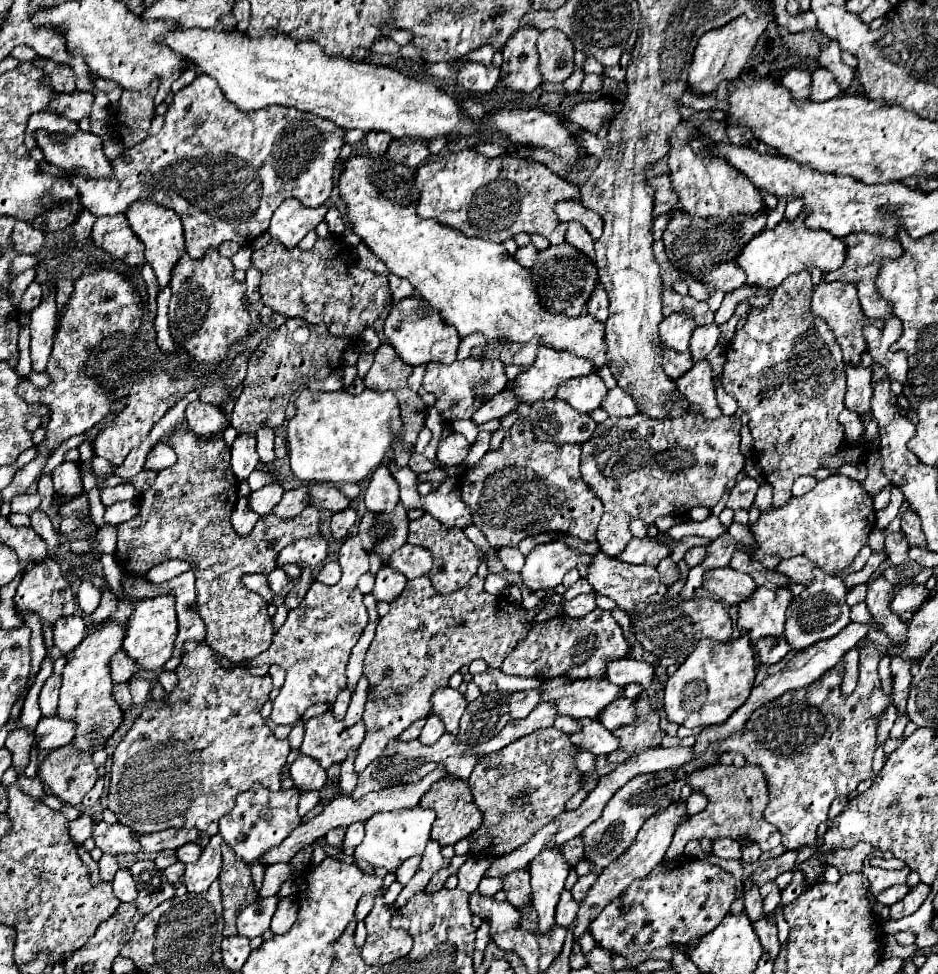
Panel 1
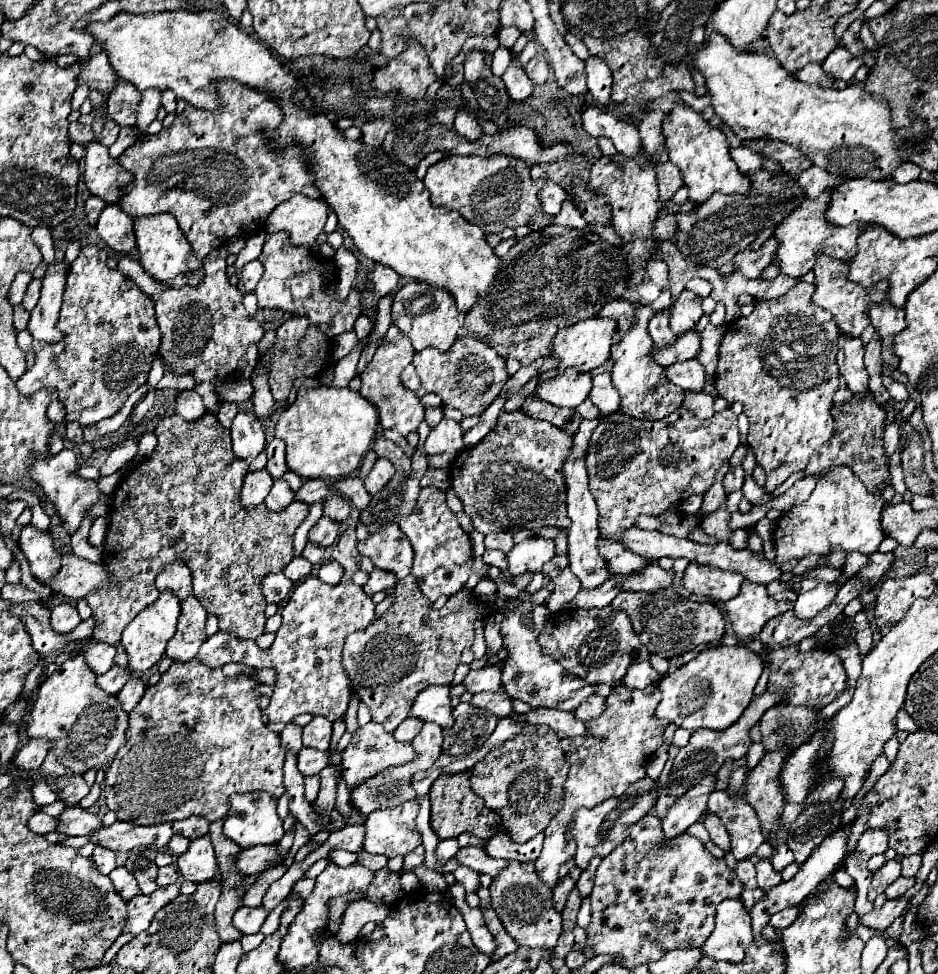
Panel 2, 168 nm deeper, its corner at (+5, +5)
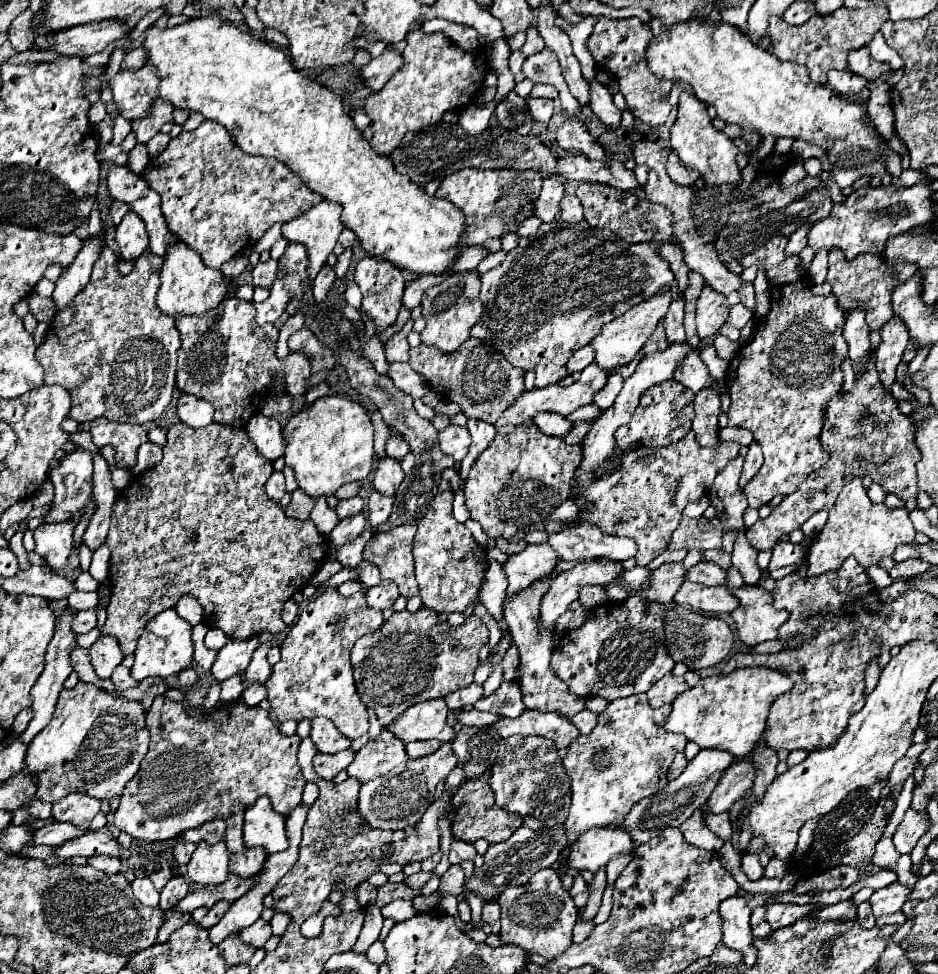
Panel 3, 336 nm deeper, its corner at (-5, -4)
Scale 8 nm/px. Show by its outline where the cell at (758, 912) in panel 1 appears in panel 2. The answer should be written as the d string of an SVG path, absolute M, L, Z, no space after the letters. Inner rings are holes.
M749 859L739 861L737 867L735 867L735 871L737 871L737 877L739 877L739 881L743 883L745 889L755 889L755 887L757 887L755 865L753 865L753 861L749 861Z

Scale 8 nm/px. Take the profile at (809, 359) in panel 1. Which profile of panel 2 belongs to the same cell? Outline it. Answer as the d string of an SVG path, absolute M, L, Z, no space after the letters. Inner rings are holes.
M799 281L785 297L757 301L749 317L741 317L725 327L719 349L715 387L727 401L741 401L743 413L749 417L747 443L757 463L767 473L765 491L773 493L791 473L807 467L813 451L833 435L833 395L839 389L837 369L837 337L839 329L833 315L811 303L813 285Z

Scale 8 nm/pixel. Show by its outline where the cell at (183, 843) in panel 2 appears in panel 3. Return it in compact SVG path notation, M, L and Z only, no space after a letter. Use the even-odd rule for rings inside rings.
M181 842L181 844L175 846L173 856L179 862L179 866L187 866L187 862L191 860L191 854L195 852L195 848L197 848L195 842Z

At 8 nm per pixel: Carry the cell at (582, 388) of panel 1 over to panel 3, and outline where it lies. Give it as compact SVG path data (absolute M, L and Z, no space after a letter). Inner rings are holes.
M593 362L593 364L589 364L589 366L581 372L581 378L579 378L573 386L569 386L569 388L555 384L555 386L547 386L547 388L523 390L523 392L519 394L519 398L517 398L517 400L505 410L505 414L495 422L495 428L503 428L503 426L507 426L507 424L517 426L517 424L525 422L525 420L531 420L537 412L557 412L557 414L561 414L561 416L567 416L567 414L571 414L573 410L577 410L577 408L581 408L581 406L585 406L585 404L591 404L595 392L605 386L607 376L609 376L609 372L603 370L603 368L599 368L597 362Z

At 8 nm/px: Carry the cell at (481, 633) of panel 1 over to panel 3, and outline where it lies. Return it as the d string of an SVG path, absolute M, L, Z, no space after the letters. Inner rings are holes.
M425 606L419 608L415 614L411 612L395 612L389 620L383 622L383 626L371 634L365 634L357 640L351 652L353 672L355 672L355 684L357 692L367 708L373 708L381 726L387 726L393 722L395 716L405 712L409 706L427 700L427 698L443 698L449 692L455 692L459 688L465 688L473 682L473 672L479 664L477 652L481 646L487 644L489 630L487 626L471 614L461 626L451 626L447 622L439 622L435 610L427 610Z

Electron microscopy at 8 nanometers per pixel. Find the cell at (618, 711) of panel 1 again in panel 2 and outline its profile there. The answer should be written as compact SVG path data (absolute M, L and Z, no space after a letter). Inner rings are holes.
M593 695L593 697L589 697L587 701L583 701L583 703L577 707L575 715L577 715L577 719L581 719L581 721L589 721L589 719L599 717L603 711L605 711L605 697Z

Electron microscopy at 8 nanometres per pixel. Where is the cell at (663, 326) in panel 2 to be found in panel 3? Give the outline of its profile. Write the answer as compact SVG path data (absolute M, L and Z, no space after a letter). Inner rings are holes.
M677 294L669 306L669 312L663 320L665 332L667 332L667 342L669 344L681 344L685 342L685 330L683 330L683 308L685 308L685 298Z

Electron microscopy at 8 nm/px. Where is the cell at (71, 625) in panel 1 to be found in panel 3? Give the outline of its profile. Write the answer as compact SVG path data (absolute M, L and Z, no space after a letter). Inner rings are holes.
M83 610L83 612L77 612L73 618L73 632L75 634L89 632L95 626L97 626L97 610Z

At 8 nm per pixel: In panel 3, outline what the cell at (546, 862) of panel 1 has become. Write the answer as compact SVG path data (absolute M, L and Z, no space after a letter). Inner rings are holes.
M633 694L609 702L609 706L597 714L597 726L593 728L593 732L587 736L579 736L575 738L575 742L571 742L571 746L567 748L567 756L563 758L563 768L571 778L571 808L565 820L569 844L575 842L575 836L579 836L581 832L593 826L623 822L627 810L631 810L631 806L639 802L639 798L651 796L663 786L667 786L667 770L675 754L683 752L687 744L687 738L683 738L681 734L665 732L663 726L669 714L671 714L671 704L663 704L661 708L655 710L649 706L647 694Z

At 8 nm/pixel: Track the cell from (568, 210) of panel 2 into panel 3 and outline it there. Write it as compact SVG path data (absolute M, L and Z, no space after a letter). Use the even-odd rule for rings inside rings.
M565 194L561 200L561 220L565 222L581 222L583 220L583 208L577 196Z

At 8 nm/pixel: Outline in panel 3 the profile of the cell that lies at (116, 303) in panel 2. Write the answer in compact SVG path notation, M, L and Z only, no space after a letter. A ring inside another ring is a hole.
M111 248L103 250L91 280L73 298L73 304L57 312L49 324L45 342L37 346L37 360L45 370L45 384L59 384L71 394L69 418L75 422L91 422L95 418L107 418L113 422L151 422L157 420L171 402L175 390L175 366L177 350L181 348L181 336L173 318L167 318L157 304L155 294L159 290L161 262L153 258L137 258L135 268L123 276L117 270L117 260Z

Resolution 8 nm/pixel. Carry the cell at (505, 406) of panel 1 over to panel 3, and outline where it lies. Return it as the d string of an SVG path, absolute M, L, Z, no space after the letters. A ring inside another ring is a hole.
M583 346L581 350L577 350L573 356L571 356L571 360L569 360L569 370L571 370L571 374L577 374L577 372L581 372L587 364L591 364L595 358L595 352L593 352L593 346Z

